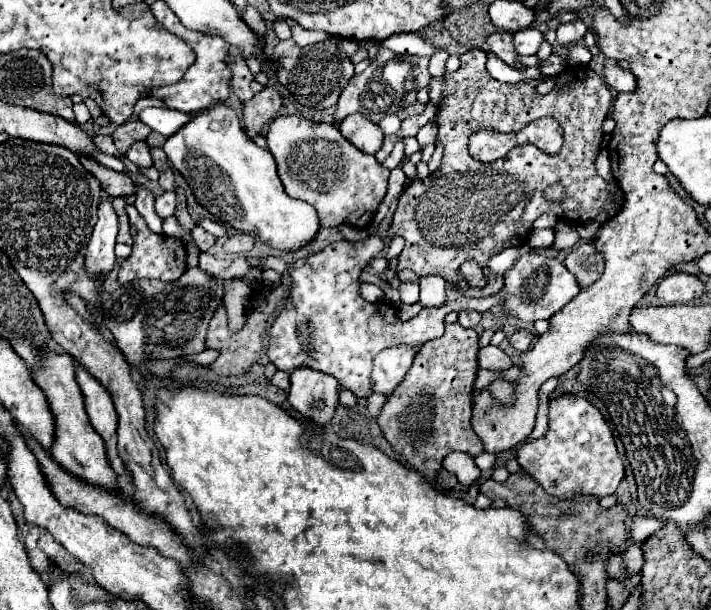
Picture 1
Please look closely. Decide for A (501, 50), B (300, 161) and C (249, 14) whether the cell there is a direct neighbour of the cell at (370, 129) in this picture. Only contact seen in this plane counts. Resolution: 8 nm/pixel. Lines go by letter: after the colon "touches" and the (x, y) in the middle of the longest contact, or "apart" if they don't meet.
A: apart
B: touches (351, 142)
C: apart

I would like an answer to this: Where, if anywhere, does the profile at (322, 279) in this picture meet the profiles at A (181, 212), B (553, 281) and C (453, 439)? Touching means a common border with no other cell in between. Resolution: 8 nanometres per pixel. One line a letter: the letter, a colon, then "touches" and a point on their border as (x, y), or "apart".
A: apart
B: touches (503, 298)
C: touches (435, 338)

